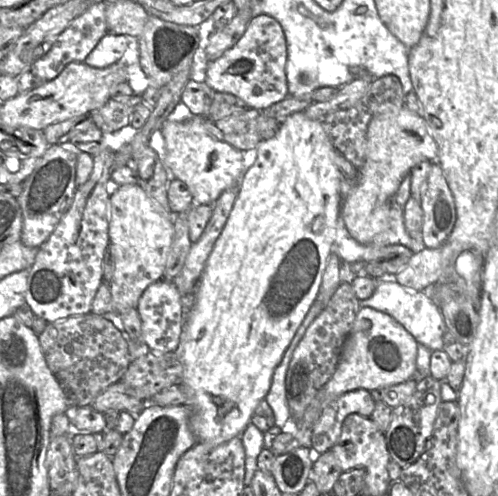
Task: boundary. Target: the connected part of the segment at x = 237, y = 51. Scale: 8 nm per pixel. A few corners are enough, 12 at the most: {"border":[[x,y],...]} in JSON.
{"border":[[252,18],[204,82],[264,110],[289,96],[275,18]]}

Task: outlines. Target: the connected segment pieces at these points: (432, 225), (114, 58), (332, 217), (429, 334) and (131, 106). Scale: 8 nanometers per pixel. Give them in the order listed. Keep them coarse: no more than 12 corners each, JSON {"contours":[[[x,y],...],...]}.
{"contours":[[[437,161],[421,208],[423,243],[437,248],[456,221],[454,198]],[[108,32],[85,59],[106,68],[129,57],[131,38]],[[321,120],[261,140],[180,335],[197,443],[240,437],[341,211]],[[375,280],[360,308],[384,312],[429,350],[446,326],[423,290]],[[142,96],[109,99],[89,113],[103,133],[130,123]]]}

